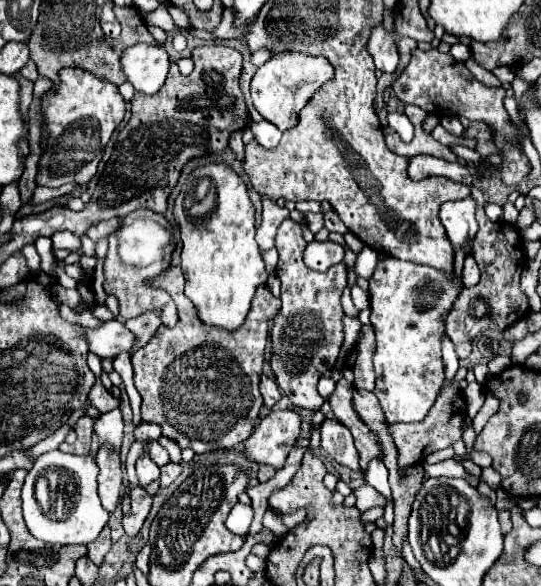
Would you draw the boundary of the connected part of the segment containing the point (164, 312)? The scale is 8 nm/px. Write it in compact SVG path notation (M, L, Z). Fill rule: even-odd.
M113 235L109 237L109 251L105 255L105 265L103 265L103 271L105 271L105 293L117 297L119 301L119 315L123 319L131 319L131 317L137 317L145 311L157 311L159 317L161 317L161 323L167 325L167 327L173 327L177 323L177 307L173 303L173 299L159 291L159 289L151 289L151 287L145 287L143 285L143 277L137 277L135 279L135 271L133 269L123 269L123 265L119 265L119 255L115 253L115 243L113 243ZM163 297L165 297L165 303L163 303Z

